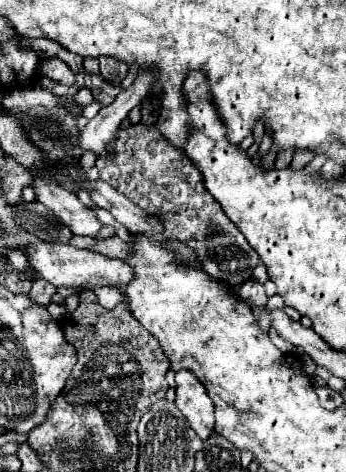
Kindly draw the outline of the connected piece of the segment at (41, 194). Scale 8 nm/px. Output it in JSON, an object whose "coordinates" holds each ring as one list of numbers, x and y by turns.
{"coordinates":[[35,177,31,183,37,201,51,209,75,235,95,235,101,229,99,219,91,209,87,209,71,191,63,189,55,181,45,181]]}

